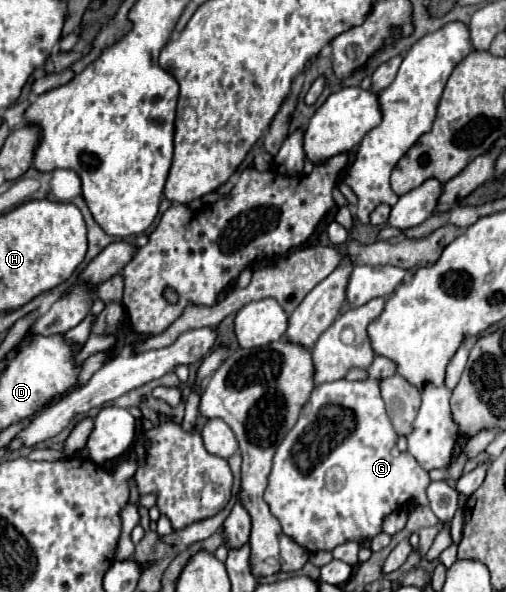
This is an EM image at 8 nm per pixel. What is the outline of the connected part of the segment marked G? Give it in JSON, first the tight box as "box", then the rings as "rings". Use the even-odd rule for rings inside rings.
{"box":[265,357,429,553],"rings":[[[375,357],[375,361],[371,363],[371,367],[367,369],[367,379],[363,381],[347,381],[347,379],[339,379],[339,381],[331,381],[331,383],[323,383],[323,385],[317,385],[309,397],[309,401],[303,405],[301,409],[301,415],[295,423],[295,427],[287,433],[287,437],[281,441],[275,457],[273,457],[273,469],[271,469],[271,475],[269,475],[269,485],[265,489],[265,501],[271,509],[271,513],[281,521],[281,527],[283,527],[283,533],[289,535],[293,541],[297,541],[301,547],[305,547],[309,553],[315,553],[315,551],[333,551],[337,545],[345,543],[345,541],[367,541],[367,539],[373,539],[377,533],[381,533],[381,521],[385,515],[389,515],[391,511],[397,511],[403,503],[407,503],[409,499],[415,499],[419,505],[427,505],[427,495],[425,495],[425,489],[429,485],[429,475],[425,469],[419,467],[419,463],[415,463],[415,459],[409,455],[409,453],[399,453],[397,449],[397,433],[393,431],[391,427],[391,421],[389,417],[385,417],[385,403],[383,403],[383,397],[381,397],[381,389],[379,389],[379,383],[385,379],[385,377],[391,377],[395,375],[395,365],[389,361],[389,359],[383,359],[383,357]]]}

